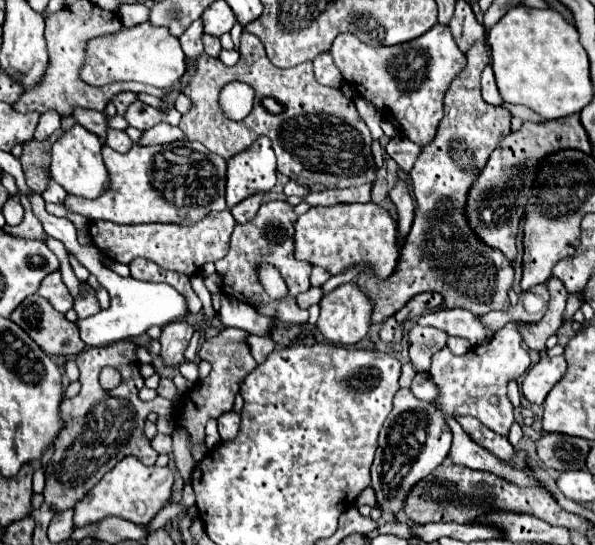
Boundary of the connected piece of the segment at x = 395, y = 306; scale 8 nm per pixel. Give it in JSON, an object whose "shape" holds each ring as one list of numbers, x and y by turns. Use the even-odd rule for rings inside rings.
{"shape":[[478,40,472,44,472,48,466,52,466,66,462,72,450,82,446,98,444,98,444,118,440,120,438,134,432,140,432,144,424,146,424,152,418,156,414,168,412,168,412,186,414,186,414,196,416,196,416,218,412,224,412,230,406,238,406,244,400,250,398,266,394,268,394,274,390,278,380,280,372,268,364,268,358,274,358,284,362,290,374,300,374,314,372,322,384,322,386,318,394,316,412,296,420,292,438,292,444,296,444,304,448,308,466,308,478,316,488,314,492,310,506,310,510,306,508,300,508,290,514,280,514,270,512,264,498,254,498,250,490,250,470,234,470,228,466,226,466,216,464,216,464,206,466,206,466,190,470,182,478,176,478,170,486,164,490,158,494,146,510,134,510,112,506,108,496,108,490,106,482,100,480,96,480,74,486,68,488,58,486,58,486,48,484,42]]}

